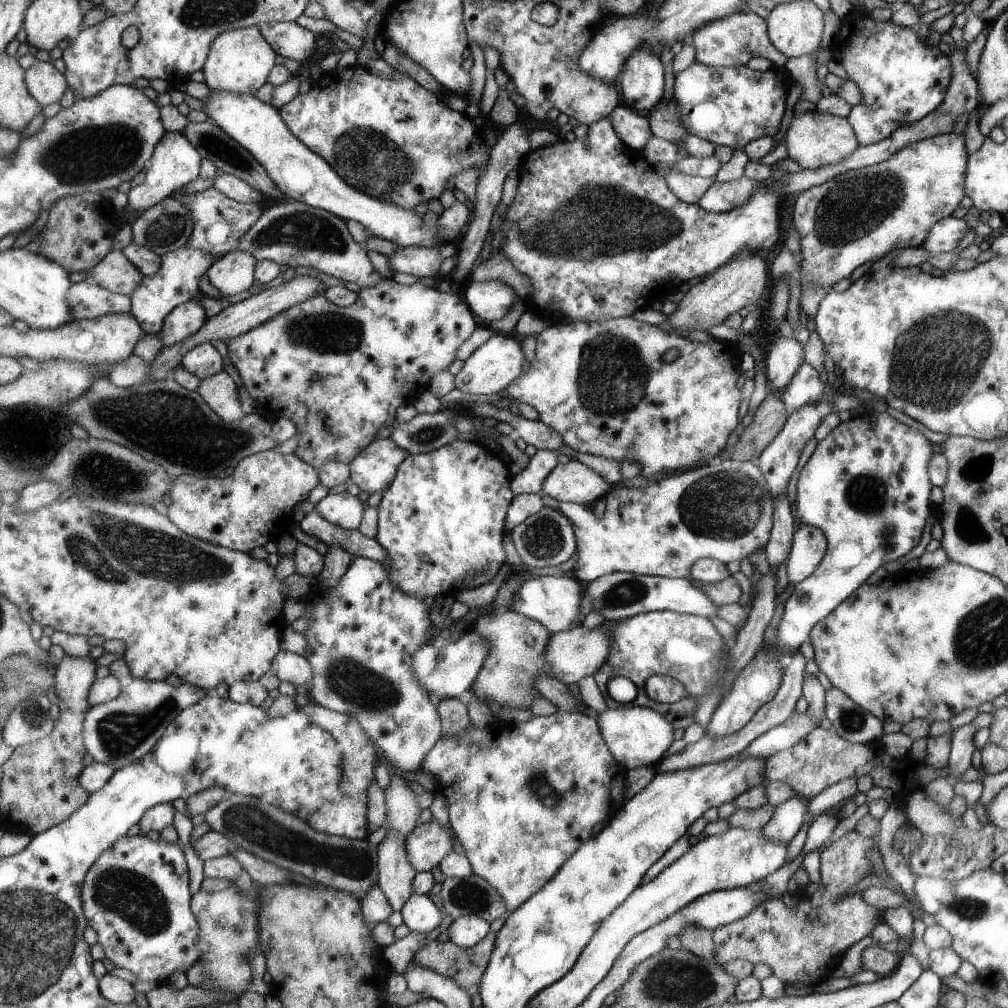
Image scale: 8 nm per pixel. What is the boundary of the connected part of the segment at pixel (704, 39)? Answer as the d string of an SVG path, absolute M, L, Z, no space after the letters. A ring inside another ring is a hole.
M753 12L734 13L715 21L707 22L690 36L690 44L694 45L696 60L706 66L741 67L751 58L762 57L774 65L784 67L790 60L778 50L770 39L767 20Z

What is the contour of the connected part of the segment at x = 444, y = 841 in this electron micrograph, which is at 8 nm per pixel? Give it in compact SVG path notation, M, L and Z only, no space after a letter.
M434 817L416 825L405 842L410 864L417 872L438 868L443 858L453 851L452 842L455 838L452 827L441 826Z

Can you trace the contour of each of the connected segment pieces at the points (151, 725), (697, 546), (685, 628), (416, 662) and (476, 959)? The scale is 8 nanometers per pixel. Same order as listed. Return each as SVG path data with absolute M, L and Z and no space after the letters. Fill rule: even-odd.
M136 679L125 684L124 692L116 699L91 708L85 722L86 742L89 752L94 756L94 760L102 764L112 765L116 772L124 767L130 766L135 760L147 755L154 745L164 736L167 726L184 710L187 706L195 705L207 694L206 689L195 687L193 684L185 683L179 687L172 687L166 681L149 681L146 679Z
M755 460L717 461L664 477L639 489L614 485L606 500L607 509L602 518L596 518L589 506L576 503L559 505L559 509L575 526L575 539L580 548L578 561L568 574L585 584L614 571L686 579L691 574L692 563L699 558L715 558L723 563L747 558L758 547L766 546L771 540L774 526L773 496L769 493L767 480Z
M648 611L633 617L625 619L618 619L617 621L604 622L602 626L606 627L607 633L609 634L609 641L611 642L611 654L609 655L608 662L604 664L594 674L594 678L605 698L605 702L610 709L621 708L622 706L632 707L648 707L658 711L661 715L664 715L673 727L686 729L692 723L695 722L695 714L697 712L697 697L703 697L705 694L711 692L715 686L717 680L717 669L719 668L719 661L723 654L723 647L725 646L725 640L722 638L720 633L712 621L706 617L699 617L696 615L679 613L676 611ZM654 674L664 674L664 676L672 676L682 682L685 687L688 696L682 698L679 702L674 704L670 703L659 703L654 701L646 695L644 689L646 680ZM614 676L623 676L631 680L637 686L637 695L634 700L630 703L623 705L613 698L610 698L607 693L607 684Z
M469 629L461 634L458 640L449 640L442 648L435 648L431 643L424 643L418 653L412 657L412 668L419 683L434 697L464 698L475 681L487 653L487 643L480 643L479 639Z
M488 931L488 934L478 944L467 949L458 946L451 940L440 942L438 939L435 939L420 947L420 950L414 955L413 960L425 969L433 970L446 978L451 978L459 987L466 990L473 984L479 985L483 980L482 975L490 964L491 952L495 946L495 938L496 933Z

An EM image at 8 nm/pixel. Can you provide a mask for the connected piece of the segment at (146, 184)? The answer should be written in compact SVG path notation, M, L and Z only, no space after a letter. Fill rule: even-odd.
M180 131L165 132L155 146L152 160L148 162L144 182L130 190L130 203L127 210L142 214L145 210L154 206L157 201L170 196L173 191L194 180L199 176L202 158L203 156L192 146L184 133Z

